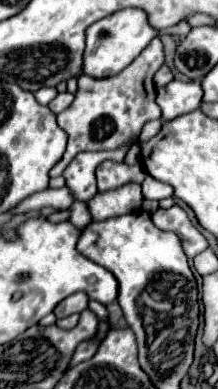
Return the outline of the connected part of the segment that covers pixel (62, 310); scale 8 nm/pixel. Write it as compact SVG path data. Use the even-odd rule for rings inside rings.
M76 291L76 293L72 293L70 297L66 297L64 301L60 301L60 303L56 305L54 315L56 315L58 319L62 319L62 317L68 317L68 315L72 315L72 313L80 313L80 311L84 311L86 307L88 307L88 297L86 297L86 293Z

